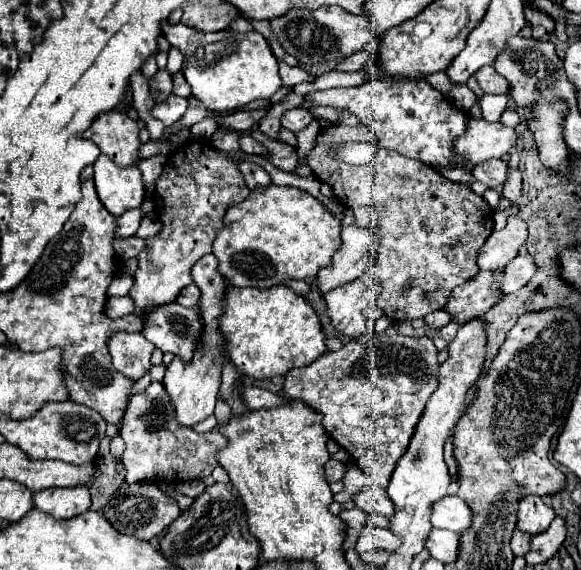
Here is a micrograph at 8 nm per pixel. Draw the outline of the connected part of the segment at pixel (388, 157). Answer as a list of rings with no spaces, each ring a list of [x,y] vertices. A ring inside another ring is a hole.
[[[335,122],[335,124],[327,124],[325,128],[321,128],[313,150],[309,152],[307,158],[299,158],[299,164],[307,164],[321,182],[329,184],[333,188],[333,194],[339,198],[339,202],[345,208],[373,206],[377,210],[379,252],[377,252],[373,266],[365,270],[365,274],[371,274],[375,280],[379,280],[379,286],[381,286],[381,294],[375,300],[377,308],[393,322],[425,318],[429,312],[443,310],[453,288],[477,274],[477,252],[487,240],[487,236],[493,232],[491,230],[493,214],[491,214],[489,204],[471,190],[471,184],[451,182],[445,176],[441,176],[437,170],[433,170],[431,166],[419,164],[417,160],[399,156],[397,152],[385,150],[385,148],[379,148],[373,162],[365,166],[349,166],[329,156],[327,152],[329,146],[351,142],[351,140],[365,140],[377,146],[375,134],[363,122],[357,126]]]

